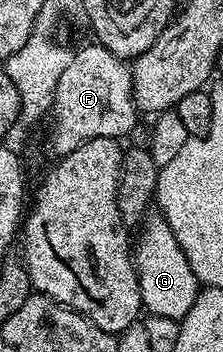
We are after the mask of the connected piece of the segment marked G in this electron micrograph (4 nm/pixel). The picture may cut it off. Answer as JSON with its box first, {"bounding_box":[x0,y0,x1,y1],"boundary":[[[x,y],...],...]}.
{"bounding_box":[134,216,200,320],"boundary":[[[160,216],[149,217],[142,226],[140,240],[134,248],[135,268],[141,288],[143,307],[151,314],[181,320],[198,297],[200,285],[192,274],[184,252],[180,250],[175,235],[166,220]]]}

